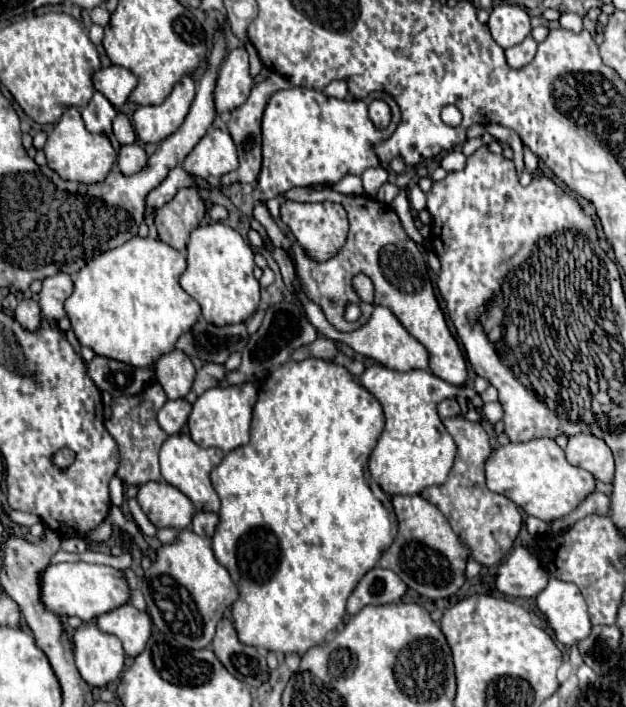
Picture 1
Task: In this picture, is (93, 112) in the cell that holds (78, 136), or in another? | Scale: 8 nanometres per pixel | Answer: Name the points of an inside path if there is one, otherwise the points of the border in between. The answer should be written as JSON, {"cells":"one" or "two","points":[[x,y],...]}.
{"cells":"two","points":[[80,109],[86,129],[90,133],[105,134],[117,152]]}

